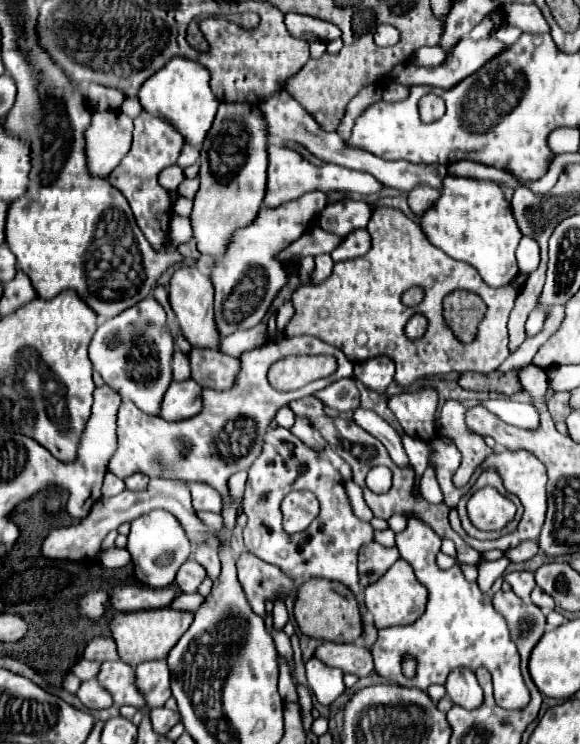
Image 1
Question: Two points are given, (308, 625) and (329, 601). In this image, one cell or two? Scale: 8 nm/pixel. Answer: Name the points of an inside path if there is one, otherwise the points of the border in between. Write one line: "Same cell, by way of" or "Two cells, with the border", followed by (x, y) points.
Same cell, by way of (317, 619)

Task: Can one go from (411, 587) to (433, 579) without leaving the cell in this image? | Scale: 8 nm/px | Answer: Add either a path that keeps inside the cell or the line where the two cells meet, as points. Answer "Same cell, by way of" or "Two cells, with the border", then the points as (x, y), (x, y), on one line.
Two cells, with the border (377, 629), (411, 625), (425, 613), (427, 607), (429, 593), (426, 586), (422, 585), (422, 582), (416, 577), (413, 567), (405, 559), (400, 558)

